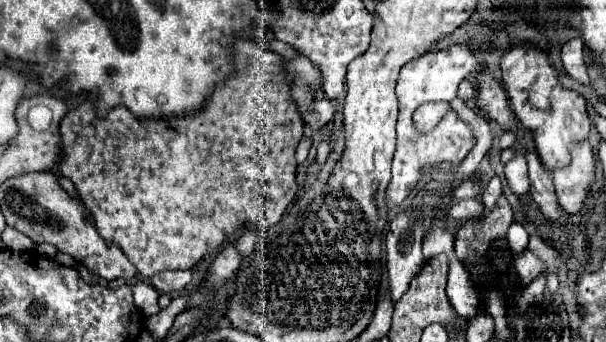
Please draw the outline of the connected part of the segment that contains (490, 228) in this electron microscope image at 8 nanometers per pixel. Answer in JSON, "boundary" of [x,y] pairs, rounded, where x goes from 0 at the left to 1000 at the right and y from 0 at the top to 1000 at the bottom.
{"boundary":[[[825,576],[818,605],[799,623],[794,643],[772,643],[766,652],[751,690],[749,728],[759,766],[764,772],[772,757],[772,734],[785,728],[802,757],[812,699],[835,693],[838,664],[848,652],[848,623],[835,576]]]}

